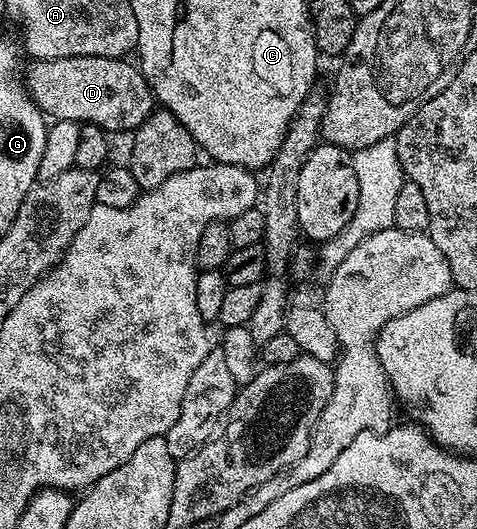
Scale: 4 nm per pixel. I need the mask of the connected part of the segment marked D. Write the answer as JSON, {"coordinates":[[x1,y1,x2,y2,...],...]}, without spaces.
{"coordinates":[[111,57,39,59,24,68,23,82,35,105,50,120,94,123,106,133,132,133,155,110,155,100,140,66,132,67,129,62,128,58]]}

